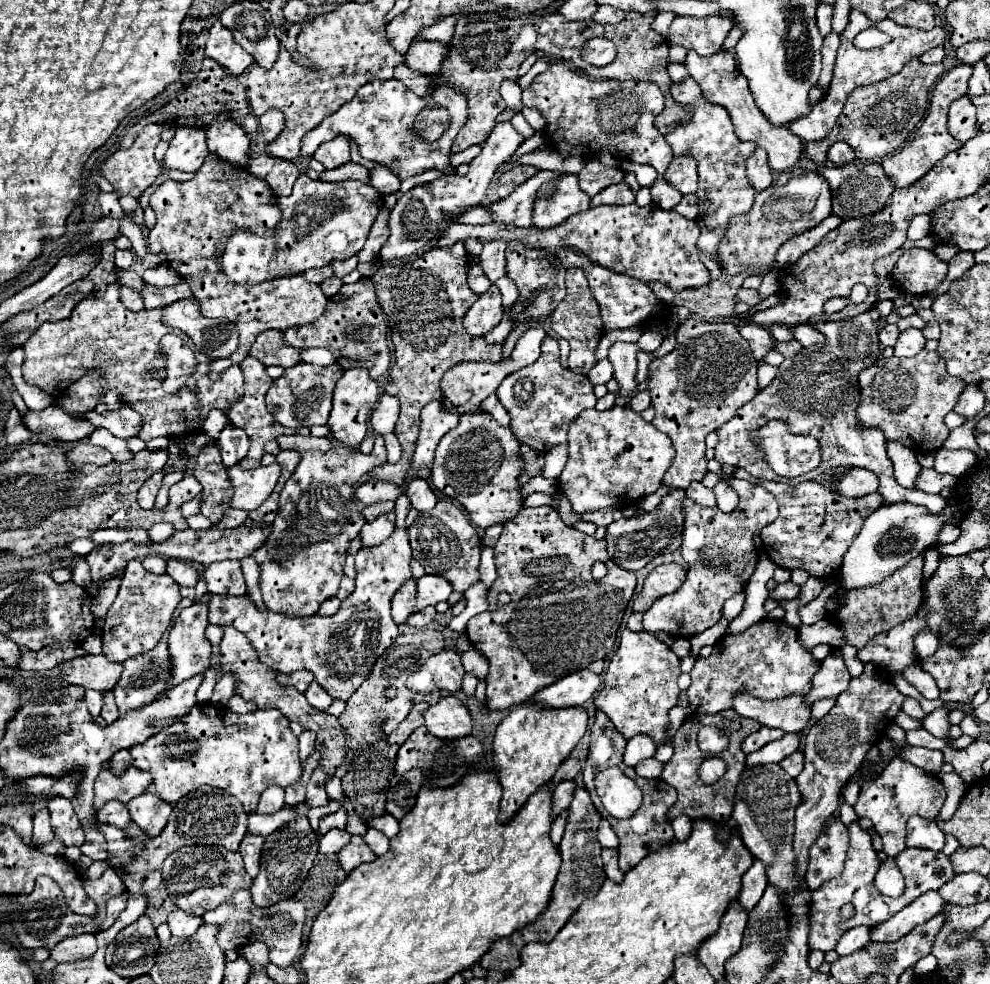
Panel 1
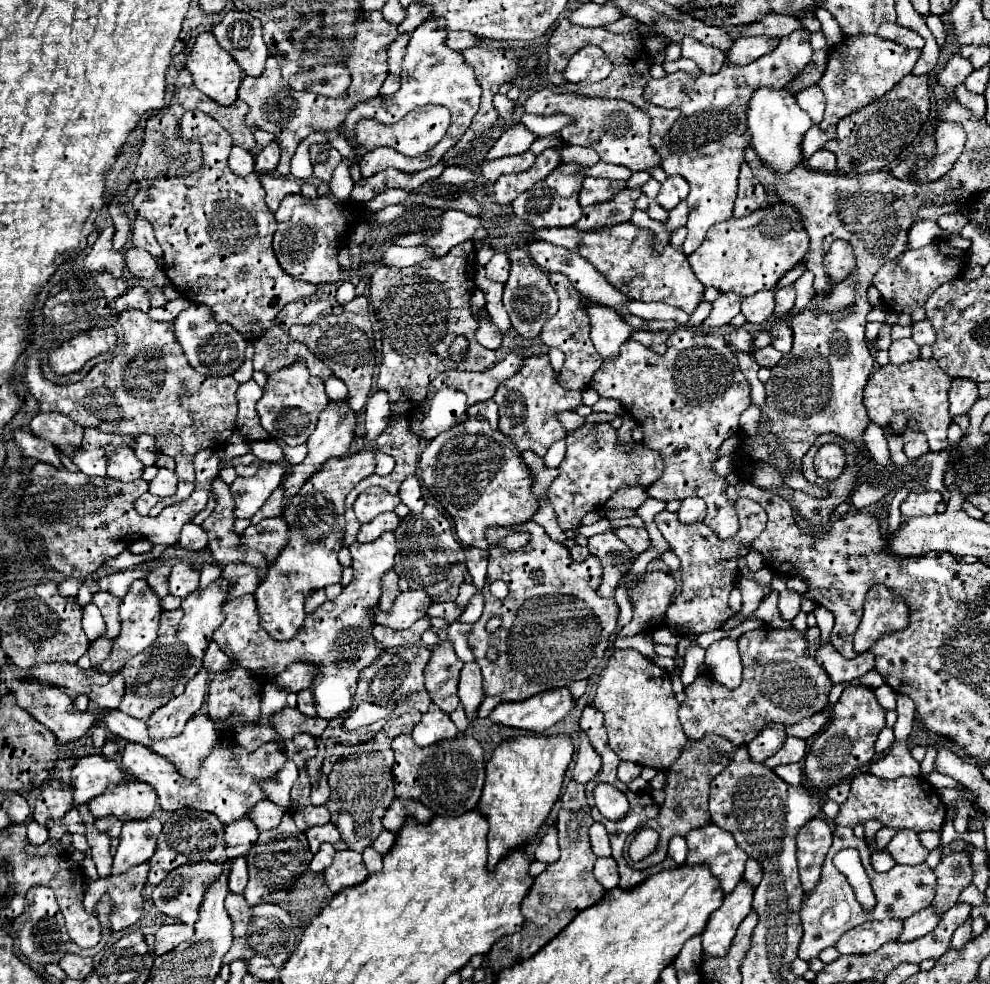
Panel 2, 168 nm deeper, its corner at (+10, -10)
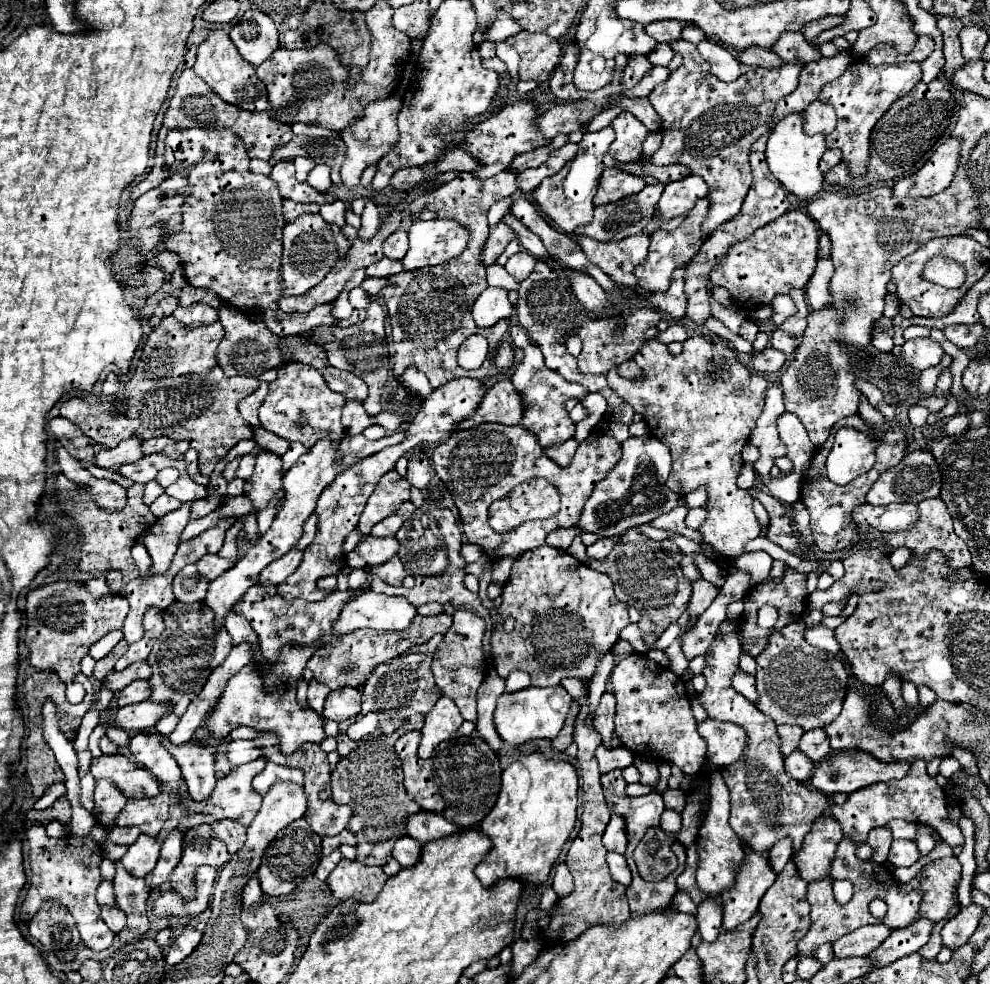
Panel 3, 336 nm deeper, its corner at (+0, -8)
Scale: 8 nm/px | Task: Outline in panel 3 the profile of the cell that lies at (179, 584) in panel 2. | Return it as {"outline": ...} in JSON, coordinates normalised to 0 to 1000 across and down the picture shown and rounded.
{"outline":[[[207,564],[199,570],[199,578],[201,578],[201,584],[209,586],[211,590],[219,588],[221,584],[225,584],[229,578],[233,578],[241,568],[225,568],[221,564]]]}

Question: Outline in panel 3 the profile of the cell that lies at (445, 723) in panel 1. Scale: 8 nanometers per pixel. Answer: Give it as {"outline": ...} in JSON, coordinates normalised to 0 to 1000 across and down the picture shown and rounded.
{"outline":[[[449,706],[443,708],[443,712],[437,716],[437,721],[429,727],[429,735],[425,741],[423,769],[431,771],[445,753],[456,751],[462,745],[466,735],[468,735],[468,729],[466,729],[462,716]]]}

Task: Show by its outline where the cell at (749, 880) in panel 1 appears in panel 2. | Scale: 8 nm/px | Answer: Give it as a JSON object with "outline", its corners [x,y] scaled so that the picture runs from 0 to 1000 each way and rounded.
{"outline":[[[757,873],[757,875],[755,875],[755,881],[753,881],[751,895],[753,895],[753,897],[757,897],[759,901],[765,901],[765,899],[767,899],[767,895],[769,895],[769,889],[771,889],[769,879],[767,879],[763,873]]]}

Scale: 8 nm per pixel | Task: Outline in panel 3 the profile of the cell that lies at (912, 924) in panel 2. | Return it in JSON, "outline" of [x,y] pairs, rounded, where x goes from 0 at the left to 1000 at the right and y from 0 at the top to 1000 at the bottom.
{"outline":[[[932,934],[924,936],[918,942],[904,944],[892,956],[892,960],[888,960],[888,964],[878,971],[878,977],[884,977],[884,983],[896,983],[896,981],[904,979],[906,975],[928,966],[938,956],[940,944],[942,944],[942,938],[932,936]]]}

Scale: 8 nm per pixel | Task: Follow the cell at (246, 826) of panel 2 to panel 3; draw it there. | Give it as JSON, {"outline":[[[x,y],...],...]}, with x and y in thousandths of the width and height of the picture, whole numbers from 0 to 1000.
{"outline":[[[225,832],[225,834],[217,834],[213,838],[213,849],[219,851],[221,855],[225,855],[231,863],[231,867],[239,867],[245,857],[247,857],[247,840],[233,834],[233,832]]]}

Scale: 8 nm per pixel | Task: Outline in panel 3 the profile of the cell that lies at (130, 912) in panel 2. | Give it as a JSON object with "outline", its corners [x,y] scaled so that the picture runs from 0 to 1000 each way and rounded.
{"outline":[[[175,845],[167,851],[167,855],[163,859],[163,871],[161,871],[157,883],[146,891],[146,895],[151,895],[153,901],[165,899],[171,893],[177,879],[183,875],[183,869],[185,869],[185,847]]]}

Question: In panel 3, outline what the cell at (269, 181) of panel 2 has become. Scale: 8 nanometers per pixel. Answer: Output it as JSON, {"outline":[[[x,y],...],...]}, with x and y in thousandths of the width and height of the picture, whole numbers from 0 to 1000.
{"outline":[[[292,202],[286,204],[286,221],[288,225],[298,225],[298,221],[306,218],[306,216],[322,216],[322,208],[318,206],[296,206]]]}

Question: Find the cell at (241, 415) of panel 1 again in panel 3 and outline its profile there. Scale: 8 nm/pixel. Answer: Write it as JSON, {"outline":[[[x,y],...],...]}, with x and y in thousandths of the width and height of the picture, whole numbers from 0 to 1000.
{"outline":[[[296,449],[292,452],[292,458],[286,462],[286,481],[290,481],[294,477],[294,473],[306,462],[310,460],[310,456],[306,456],[306,451],[302,449]]]}

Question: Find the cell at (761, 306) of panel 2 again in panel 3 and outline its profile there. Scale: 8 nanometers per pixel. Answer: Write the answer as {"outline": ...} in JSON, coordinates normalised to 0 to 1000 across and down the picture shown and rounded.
{"outline":[[[787,300],[787,302],[783,302],[781,304],[781,308],[779,308],[779,312],[783,314],[783,318],[781,318],[781,322],[779,322],[779,326],[783,328],[783,330],[789,330],[795,322],[799,322],[805,314],[803,314],[803,308],[801,308],[801,304],[797,302],[797,300]]]}

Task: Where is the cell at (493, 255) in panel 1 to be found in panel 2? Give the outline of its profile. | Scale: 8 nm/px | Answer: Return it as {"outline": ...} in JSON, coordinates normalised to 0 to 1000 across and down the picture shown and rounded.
{"outline":[[[500,257],[498,263],[490,269],[490,282],[510,288],[514,282],[514,261],[512,257]]]}

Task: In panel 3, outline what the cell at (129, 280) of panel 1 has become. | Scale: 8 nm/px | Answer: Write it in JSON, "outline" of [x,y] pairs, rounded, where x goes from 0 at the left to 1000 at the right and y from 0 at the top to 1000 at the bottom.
{"outline":[[[193,294],[193,296],[185,296],[185,300],[181,302],[181,310],[183,312],[191,312],[195,308],[209,308],[213,312],[221,312],[225,310],[225,306],[221,306],[221,302],[217,302],[217,298],[213,298],[213,294]]]}

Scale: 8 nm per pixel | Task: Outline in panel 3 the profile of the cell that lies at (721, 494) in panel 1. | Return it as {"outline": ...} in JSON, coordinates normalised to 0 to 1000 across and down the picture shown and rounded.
{"outline":[[[710,342],[694,345],[690,349],[690,359],[684,363],[680,363],[668,347],[656,345],[639,363],[639,367],[649,375],[652,383],[645,387],[635,387],[635,385],[625,383],[623,375],[617,375],[613,379],[615,393],[627,405],[631,405],[643,420],[647,420],[654,428],[658,442],[670,448],[678,456],[680,479],[676,483],[676,497],[686,503],[698,501],[708,493],[716,497],[716,511],[718,511],[716,523],[714,523],[714,529],[706,536],[710,550],[714,550],[722,560],[726,560],[732,566],[751,564],[753,552],[767,546],[769,534],[761,521],[759,501],[748,499],[742,487],[746,483],[746,477],[751,475],[748,458],[753,450],[757,448],[757,442],[759,442],[759,436],[763,434],[765,424],[771,418],[773,397],[775,397],[773,383],[751,373],[746,365],[742,363],[742,357],[736,353],[736,349],[732,347],[718,349]]]}

